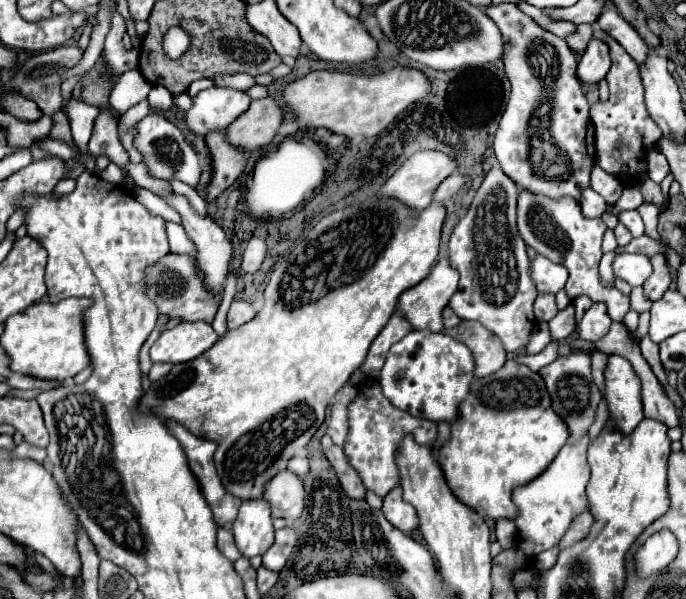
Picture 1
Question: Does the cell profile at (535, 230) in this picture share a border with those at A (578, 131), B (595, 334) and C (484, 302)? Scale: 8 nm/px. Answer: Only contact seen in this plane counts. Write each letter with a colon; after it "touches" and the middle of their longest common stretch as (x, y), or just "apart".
A: touches (548, 197)
B: touches (606, 309)
C: touches (516, 221)

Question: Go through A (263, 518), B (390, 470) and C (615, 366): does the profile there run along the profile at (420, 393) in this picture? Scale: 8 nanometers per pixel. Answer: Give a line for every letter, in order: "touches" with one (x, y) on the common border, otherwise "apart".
A: apart
B: touches (399, 407)
C: apart

